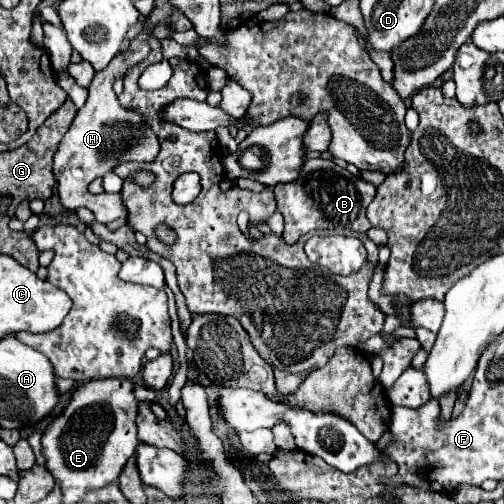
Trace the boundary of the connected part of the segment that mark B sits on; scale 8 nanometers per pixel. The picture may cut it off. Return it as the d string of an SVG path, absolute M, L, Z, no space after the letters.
M307 159L297 181L281 183L281 187L275 187L273 191L277 199L277 209L285 217L283 239L289 245L297 243L301 235L313 229L335 229L337 225L349 227L357 233L367 233L367 229L371 229L371 223L367 221L365 211L375 197L375 187L351 175L347 169L339 167L335 161Z

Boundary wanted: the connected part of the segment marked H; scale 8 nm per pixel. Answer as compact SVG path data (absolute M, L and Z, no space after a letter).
M151 31L141 33L129 53L117 55L113 57L113 61L109 63L109 67L105 67L105 71L95 73L91 85L89 85L89 97L87 103L77 111L77 117L73 119L69 131L65 133L65 137L61 139L57 153L55 153L55 161L53 161L53 173L57 179L57 193L59 193L59 201L65 209L77 209L77 207L89 207L99 223L109 223L115 219L125 219L127 217L127 209L121 201L121 195L113 195L113 193L101 193L101 195L91 195L87 191L89 183L97 177L103 177L105 173L113 171L117 165L121 165L123 161L155 161L161 145L159 145L159 137L157 133L145 123L143 115L139 111L127 109L119 103L115 91L113 91L113 79L117 75L125 75L125 71L147 57L149 53L149 39Z

